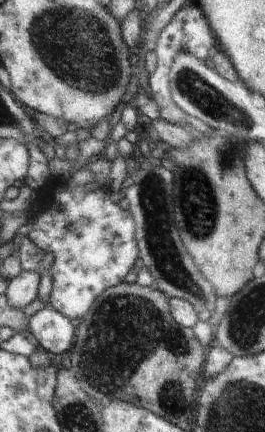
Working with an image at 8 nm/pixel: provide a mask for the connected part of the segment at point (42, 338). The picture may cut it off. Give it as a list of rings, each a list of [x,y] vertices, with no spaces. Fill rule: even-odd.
[[[45,307],[27,319],[28,330],[50,354],[65,353],[74,342],[76,323],[55,308]]]

